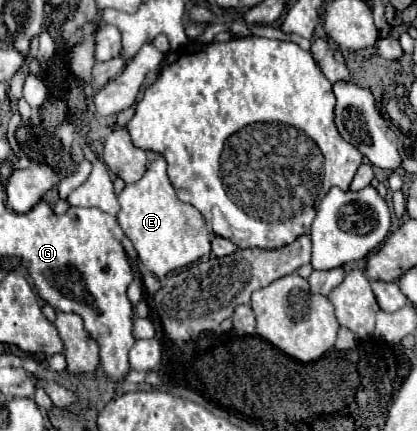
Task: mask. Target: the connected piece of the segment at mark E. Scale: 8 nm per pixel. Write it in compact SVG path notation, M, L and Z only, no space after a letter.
M157 157L147 165L141 181L123 189L119 195L119 205L121 209L117 213L117 223L131 239L141 263L153 275L165 277L169 271L195 263L197 259L211 253L211 233L207 231L207 221L193 205L179 201L167 177L167 161L163 157Z

